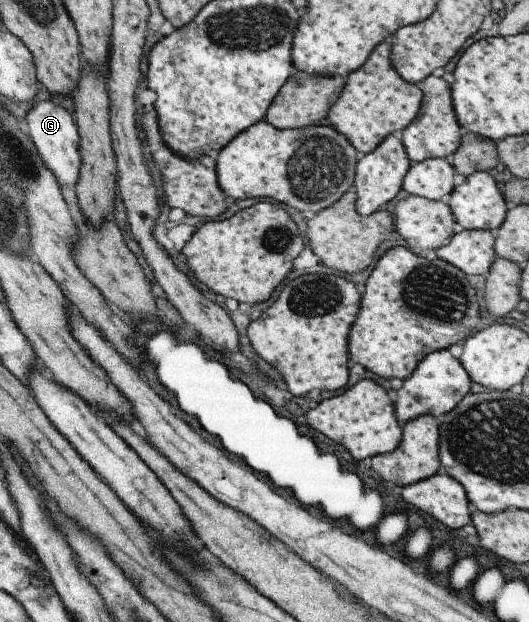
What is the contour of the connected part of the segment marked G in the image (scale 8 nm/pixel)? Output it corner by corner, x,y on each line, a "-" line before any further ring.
40,101
32,105
32,109
26,115
28,121
27,134
32,139
38,155
42,157
44,165
54,173
60,187
76,185
80,177
82,167
80,154
80,135
76,133
76,125
72,121
72,115
58,103
52,101

